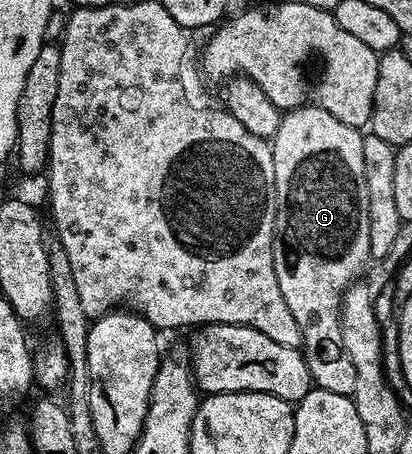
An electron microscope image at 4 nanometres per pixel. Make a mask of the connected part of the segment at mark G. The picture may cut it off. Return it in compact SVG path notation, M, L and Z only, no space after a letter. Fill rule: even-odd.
M297 106L293 110L282 113L281 123L271 140L273 147L273 163L275 164L275 228L273 229L273 267L275 268L275 280L279 280L279 292L283 292L283 300L287 300L287 308L291 308L291 316L295 316L295 324L301 329L300 349L305 355L305 363L313 377L314 387L327 392L339 392L352 396L355 392L355 364L345 355L345 349L341 343L339 332L339 316L341 315L341 296L349 283L354 281L362 273L361 270L368 262L371 262L369 249L371 238L369 236L369 213L367 212L367 176L363 164L363 134L356 126L343 124L343 120L335 120L331 112L314 106Z

